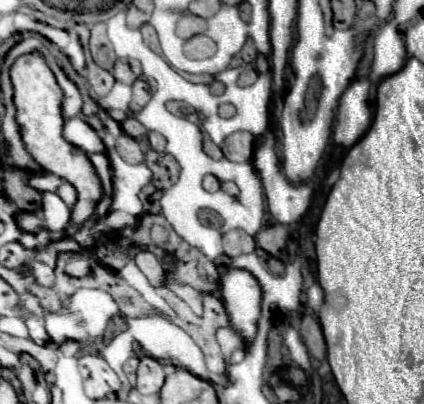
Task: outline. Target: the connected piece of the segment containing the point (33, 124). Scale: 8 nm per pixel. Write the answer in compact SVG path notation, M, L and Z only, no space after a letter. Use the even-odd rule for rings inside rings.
M29 52L19 56L13 66L11 66L11 82L15 88L15 106L17 106L17 122L23 132L23 142L27 146L27 152L35 158L35 162L45 170L51 172L59 178L65 178L77 188L77 204L73 206L71 212L71 226L67 232L77 230L77 222L85 222L91 214L97 202L103 196L103 188L99 182L99 176L95 174L95 168L87 154L79 150L77 146L71 146L63 138L63 112L61 112L61 102L63 102L63 92L57 84L57 78L53 70L49 68L47 60L43 58L41 52ZM85 208L85 212L81 212Z

